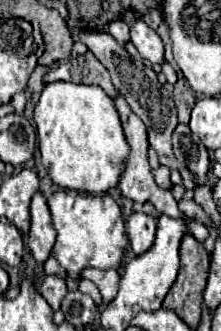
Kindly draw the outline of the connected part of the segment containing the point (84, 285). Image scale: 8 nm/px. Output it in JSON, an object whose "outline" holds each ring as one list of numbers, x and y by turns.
{"outline":[[80,278,80,280,78,280,78,290,84,292,84,294,88,294,98,306,102,304,102,296,100,296,100,292,98,292,98,288,96,288,94,282,90,282,90,280,86,280,86,278]]}

